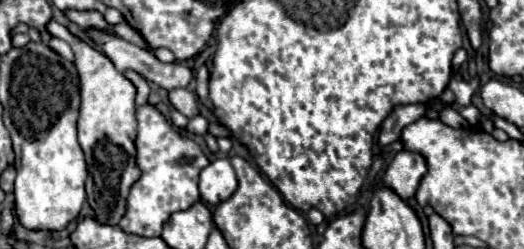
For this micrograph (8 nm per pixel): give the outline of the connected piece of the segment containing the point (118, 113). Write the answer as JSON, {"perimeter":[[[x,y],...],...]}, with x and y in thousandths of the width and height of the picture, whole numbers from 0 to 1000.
{"perimeter":[[[94,80],[86,120],[97,145],[109,145],[135,177],[147,225],[147,289],[155,418],[151,438],[151,578],[162,610],[166,643],[166,811],[181,851],[181,884],[189,900],[223,908],[239,867],[242,787],[250,747],[265,723],[269,683],[261,667],[258,610],[258,546],[261,546],[261,482],[258,482],[258,345],[212,257],[204,225],[177,201],[151,153],[143,153],[124,104]]]}

